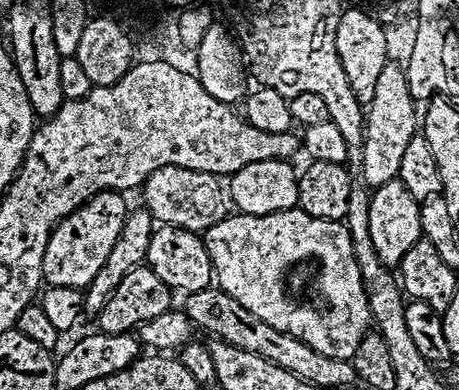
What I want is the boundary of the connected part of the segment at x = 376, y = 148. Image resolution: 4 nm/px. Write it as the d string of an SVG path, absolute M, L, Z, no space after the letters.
M390 60L385 63L379 80L375 83L375 96L367 103L364 111L363 145L361 153L361 178L366 187L376 188L387 184L397 177L399 164L403 164L403 152L411 144L414 134L419 130L419 110L416 110L415 99L411 96L407 76L402 63Z

